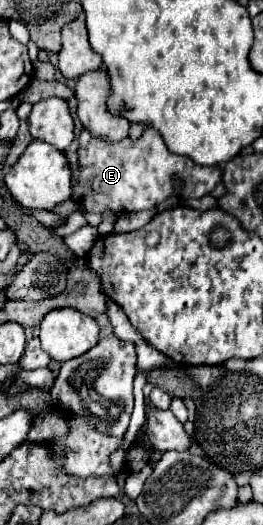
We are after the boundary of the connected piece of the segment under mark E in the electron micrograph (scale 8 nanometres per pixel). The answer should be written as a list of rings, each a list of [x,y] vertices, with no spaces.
[[[145,130],[137,142],[129,138],[109,146],[107,142],[93,138],[89,146],[79,148],[81,178],[73,182],[73,200],[83,202],[87,212],[113,210],[119,214],[155,208],[175,192],[175,178],[181,180],[181,198],[201,198],[209,194],[221,182],[221,170],[217,166],[197,166],[187,156],[171,154],[155,130]]]

